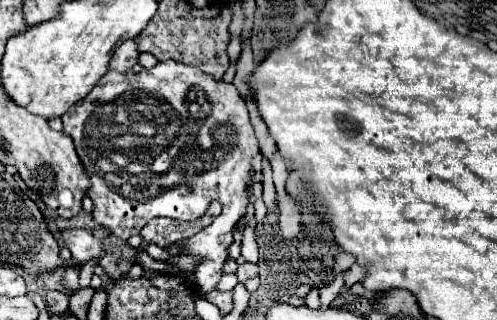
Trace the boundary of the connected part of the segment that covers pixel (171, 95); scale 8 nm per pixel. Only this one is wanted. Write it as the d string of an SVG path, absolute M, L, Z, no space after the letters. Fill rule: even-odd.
M160 61L160 63L156 63L156 65L150 67L150 69L142 69L140 73L134 73L134 71L116 73L114 69L108 69L106 75L96 83L94 95L88 95L86 99L82 99L82 101L78 101L76 105L72 105L72 109L70 109L68 113L62 115L62 123L64 123L64 133L72 137L74 145L76 145L76 153L78 153L78 157L80 157L80 161L82 161L82 165L84 165L84 169L86 169L90 181L92 181L92 185L90 185L90 189L86 191L86 195L88 195L88 197L92 199L92 203L94 203L94 211L92 211L94 221L96 221L100 227L110 229L118 239L128 239L128 237L132 237L132 235L138 235L140 227L144 227L144 225L146 225L150 219L154 219L154 217L172 217L172 219L180 219L180 221L194 221L194 219L198 219L198 217L208 209L208 203L210 203L210 201L217 200L222 203L222 213L220 213L208 227L204 227L200 233L196 233L196 235L192 235L192 237L188 237L188 239L184 239L184 241L174 243L172 247L166 247L166 251L168 251L170 255L194 255L194 257L200 257L200 259L202 259L202 261L196 265L196 269L194 269L196 285L198 285L200 295L206 295L206 293L210 293L212 289L216 289L216 285L218 285L218 281L220 281L220 277L222 277L222 265L224 265L224 261L228 259L228 247L230 247L230 243L232 243L232 231L234 231L236 223L240 221L240 217L246 213L246 207L248 207L248 193L246 193L246 187L248 187L248 179L250 179L250 175L252 175L252 169L250 169L250 167L252 167L252 159L254 159L256 153L260 153L258 137L256 137L254 127L252 127L252 123L250 123L246 101L240 97L238 89L236 89L232 83L216 81L214 77L208 77L208 73L204 73L202 69L196 69L196 65L184 65L182 61ZM120 95L124 95L124 157L134 157L132 163L126 165L126 167L118 167L118 165L114 165L114 163L106 157L106 143L116 143L116 139L112 139L112 137L114 137L114 119L112 119L112 117L114 117L114 109L112 109L114 105L112 105L112 103L114 103L114 99L120 97ZM156 191L162 191L162 197L156 197Z

